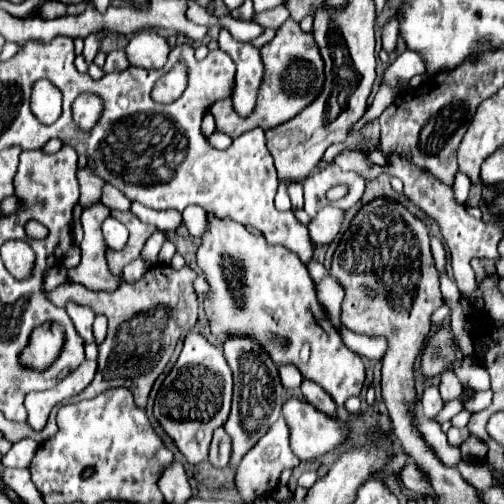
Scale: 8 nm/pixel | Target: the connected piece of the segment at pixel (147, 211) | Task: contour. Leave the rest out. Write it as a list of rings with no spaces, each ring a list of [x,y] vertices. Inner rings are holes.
[[[132,202],[130,206],[130,212],[134,216],[138,216],[140,220],[144,220],[144,224],[152,224],[156,226],[160,232],[170,232],[170,230],[176,230],[180,224],[182,224],[182,216],[180,212],[176,210],[152,210],[152,208],[146,208],[138,202]]]

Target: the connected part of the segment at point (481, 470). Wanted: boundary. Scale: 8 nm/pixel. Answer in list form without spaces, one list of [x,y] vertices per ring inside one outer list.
[[[462,460],[462,462],[458,464],[458,470],[460,470],[460,474],[464,476],[464,480],[470,482],[472,486],[476,486],[478,490],[486,490],[486,488],[490,488],[490,486],[494,484],[492,474],[490,474],[490,470],[488,470],[484,464]]]

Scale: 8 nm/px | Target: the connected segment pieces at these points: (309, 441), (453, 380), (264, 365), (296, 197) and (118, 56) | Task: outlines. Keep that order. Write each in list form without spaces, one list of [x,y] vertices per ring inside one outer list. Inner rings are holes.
[[[294,398],[286,400],[282,416],[284,420],[288,420],[290,448],[302,460],[322,456],[324,452],[340,444],[346,436],[346,428],[340,420],[318,412],[308,402]]]
[[[452,370],[444,372],[442,374],[442,382],[440,382],[440,396],[442,396],[442,400],[448,402],[448,400],[456,398],[460,392],[462,392],[462,384],[460,384],[458,376]]]
[[[228,336],[224,340],[224,358],[234,374],[234,398],[232,410],[224,424],[224,430],[232,436],[232,464],[238,464],[240,458],[268,432],[268,428],[280,418],[280,408],[286,400],[284,388],[278,378],[278,368],[270,356],[252,340]]]
[[[296,180],[296,184],[288,184],[288,196],[292,200],[292,210],[302,208],[304,198],[302,198],[302,184],[300,184],[300,180]]]
[[[114,50],[108,54],[106,58],[106,64],[104,64],[104,70],[106,72],[122,72],[126,70],[130,64],[128,64],[128,58],[126,58],[126,52],[124,50]]]

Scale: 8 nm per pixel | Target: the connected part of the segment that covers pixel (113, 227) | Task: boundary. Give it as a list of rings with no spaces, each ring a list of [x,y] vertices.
[[[108,216],[102,224],[102,234],[104,234],[104,242],[110,250],[122,250],[126,240],[128,240],[128,230],[124,224],[120,224],[118,220],[114,220],[112,216]]]

